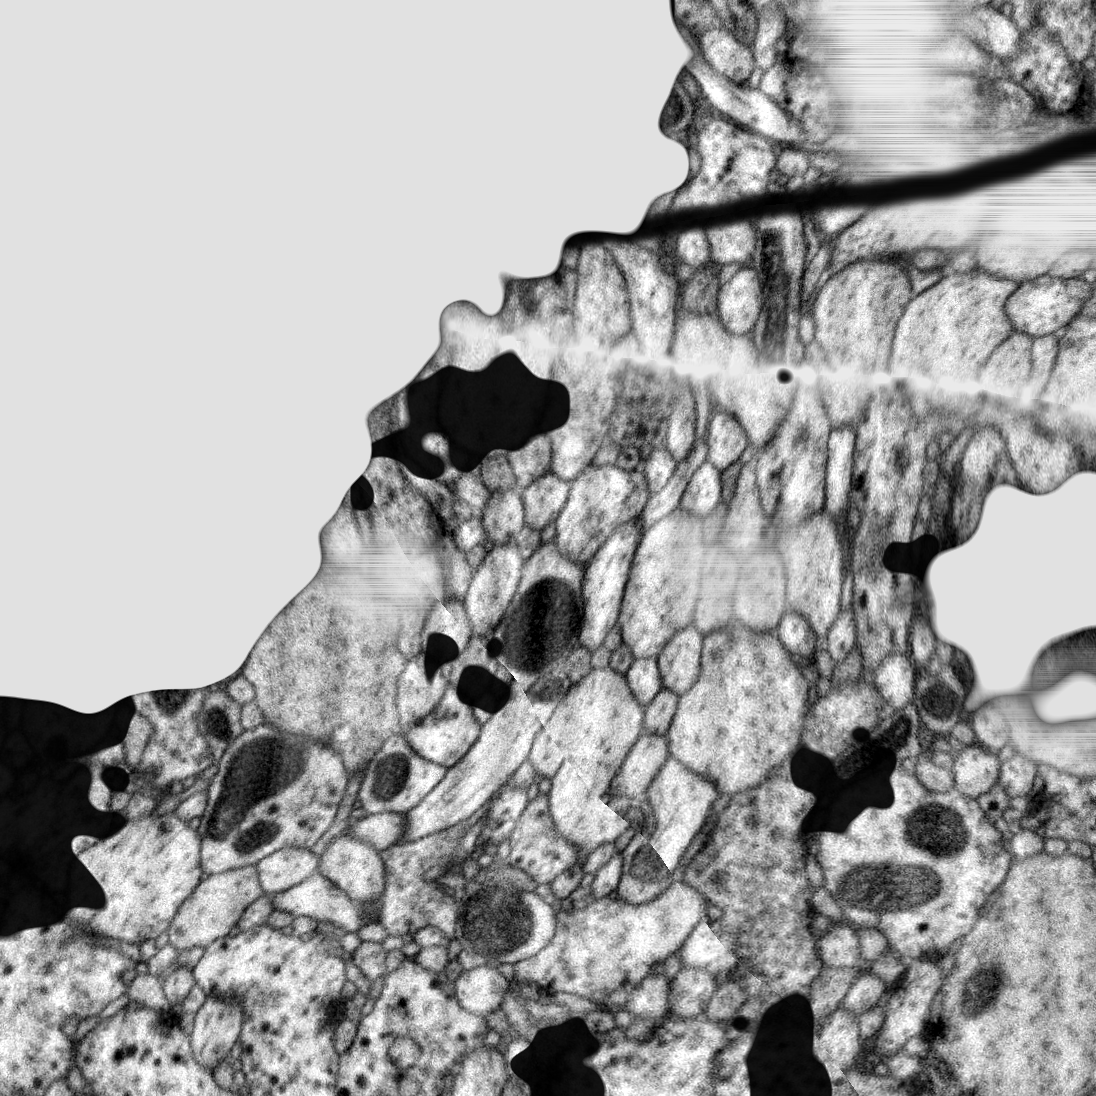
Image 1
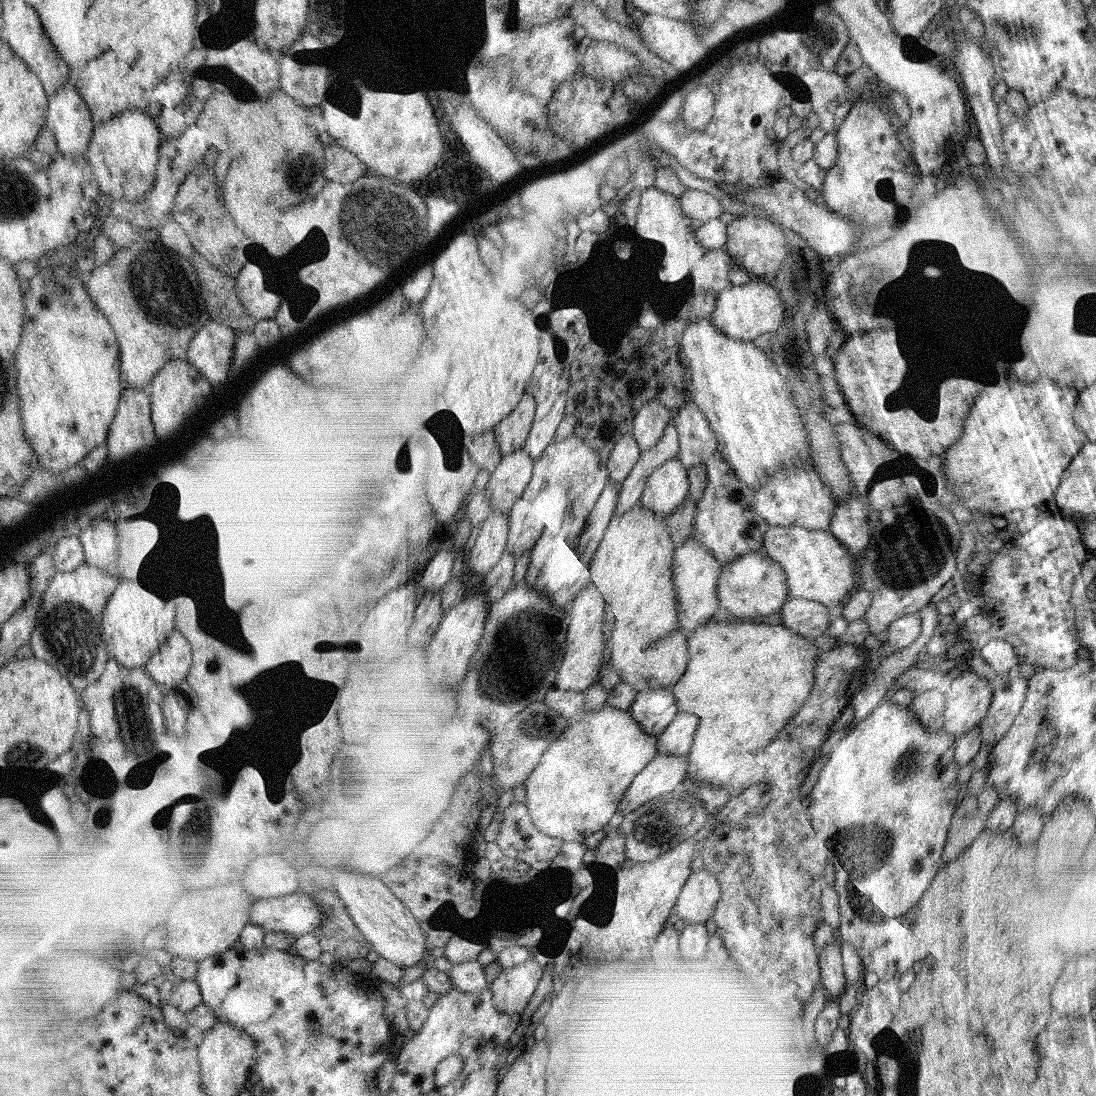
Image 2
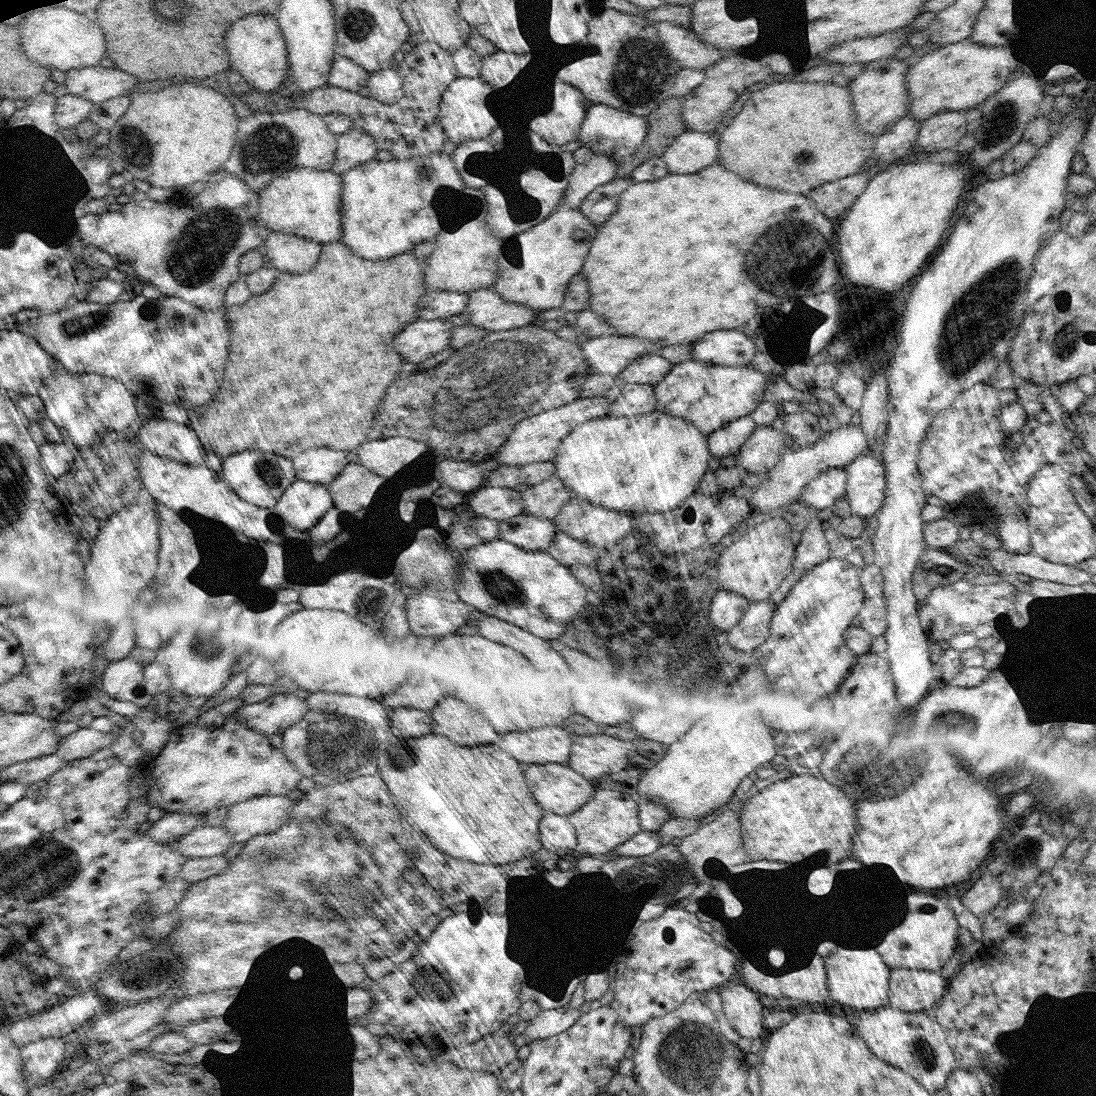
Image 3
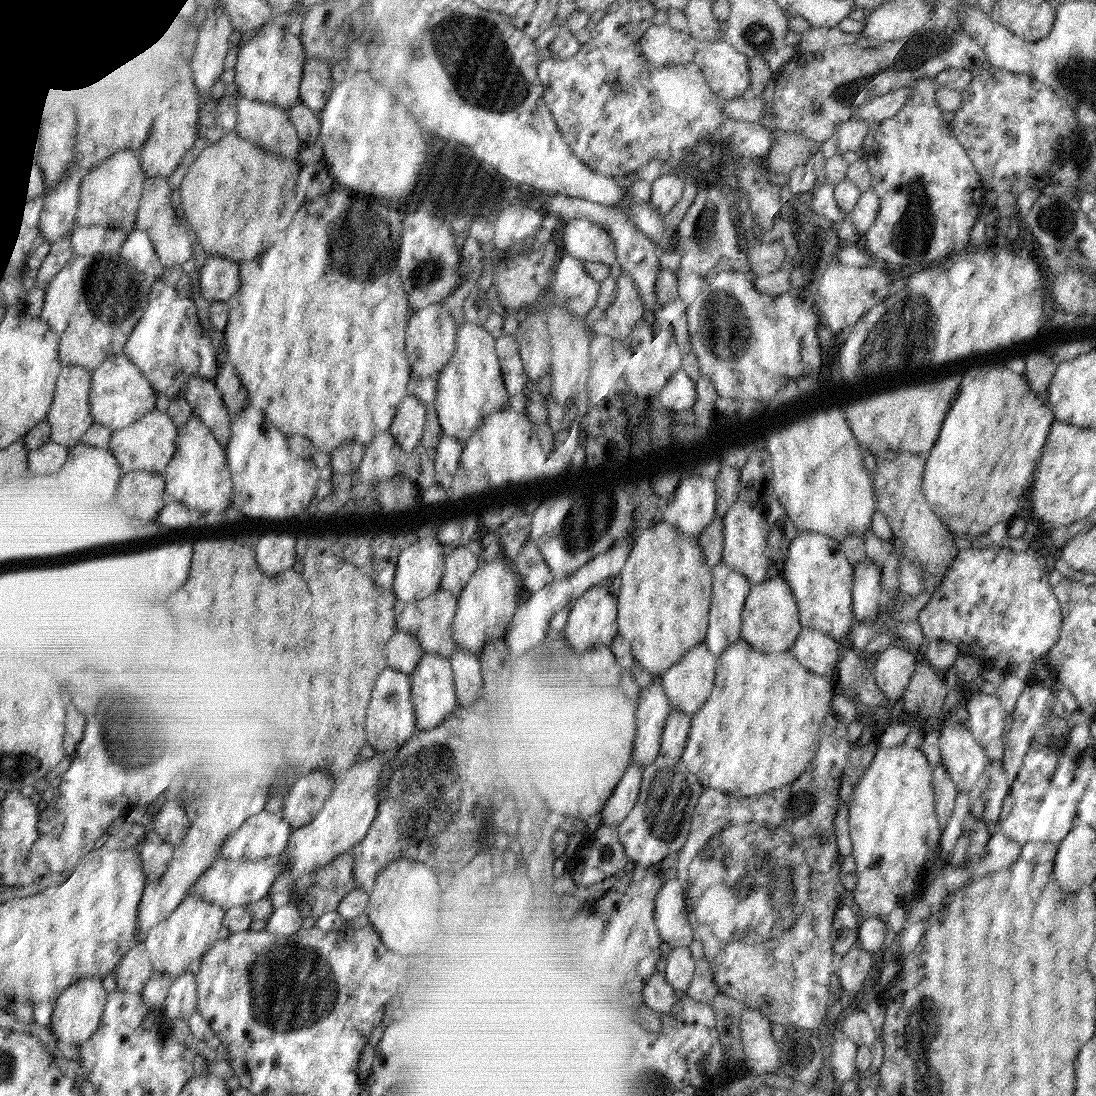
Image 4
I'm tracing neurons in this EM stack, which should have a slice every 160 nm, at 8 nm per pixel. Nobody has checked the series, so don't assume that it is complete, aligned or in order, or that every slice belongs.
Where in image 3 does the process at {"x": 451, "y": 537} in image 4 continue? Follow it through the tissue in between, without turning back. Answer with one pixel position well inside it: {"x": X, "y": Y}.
{"x": 463, "y": 477}

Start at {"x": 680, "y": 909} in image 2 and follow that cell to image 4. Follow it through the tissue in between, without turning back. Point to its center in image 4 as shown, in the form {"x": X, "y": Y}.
{"x": 672, "y": 920}

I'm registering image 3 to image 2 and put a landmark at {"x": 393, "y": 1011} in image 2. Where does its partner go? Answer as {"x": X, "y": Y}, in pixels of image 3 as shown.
{"x": 51, "y": 562}

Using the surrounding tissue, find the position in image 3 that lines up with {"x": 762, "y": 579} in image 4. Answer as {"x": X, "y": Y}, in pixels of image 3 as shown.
{"x": 570, "y": 776}

